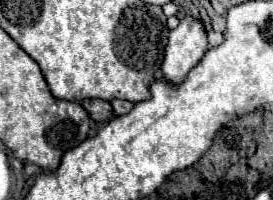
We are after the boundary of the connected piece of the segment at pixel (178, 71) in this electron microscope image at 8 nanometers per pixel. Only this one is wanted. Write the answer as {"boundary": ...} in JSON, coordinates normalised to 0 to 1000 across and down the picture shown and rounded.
{"boundary":[[[667,90],[652,140],[623,150],[608,270],[593,310],[593,390],[623,420],[652,430],[681,400],[689,360],[733,310],[755,230],[755,150],[740,110],[711,90]]]}

